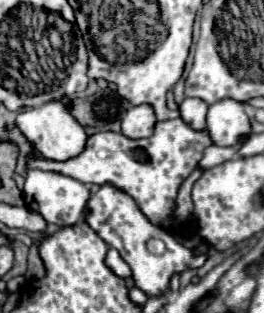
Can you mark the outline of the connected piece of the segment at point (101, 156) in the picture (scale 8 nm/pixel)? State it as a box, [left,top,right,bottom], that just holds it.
[26,117,212,225]

